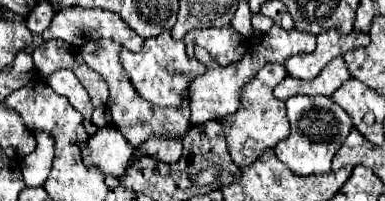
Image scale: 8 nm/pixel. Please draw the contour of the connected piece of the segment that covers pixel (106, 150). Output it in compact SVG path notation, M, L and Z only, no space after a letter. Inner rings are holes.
M115 127L97 129L97 135L83 143L83 161L113 177L121 177L125 173L131 157L133 147Z

